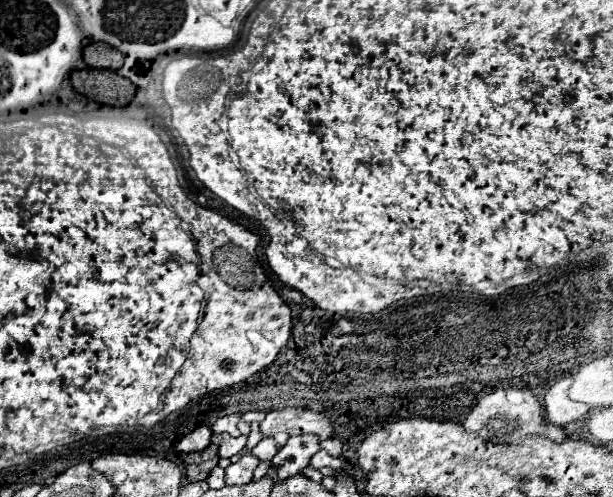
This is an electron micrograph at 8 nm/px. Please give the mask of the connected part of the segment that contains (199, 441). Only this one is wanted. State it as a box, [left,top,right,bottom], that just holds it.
[175,426,213,454]

